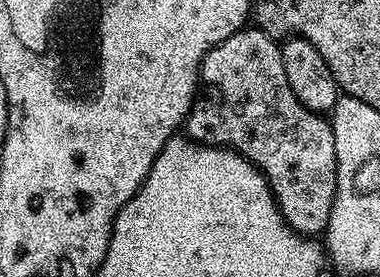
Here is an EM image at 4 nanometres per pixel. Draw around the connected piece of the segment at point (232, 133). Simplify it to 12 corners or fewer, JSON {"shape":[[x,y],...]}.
{"shape":[[247,26],[204,57],[184,132],[248,154],[286,223],[330,225],[334,126]]}

